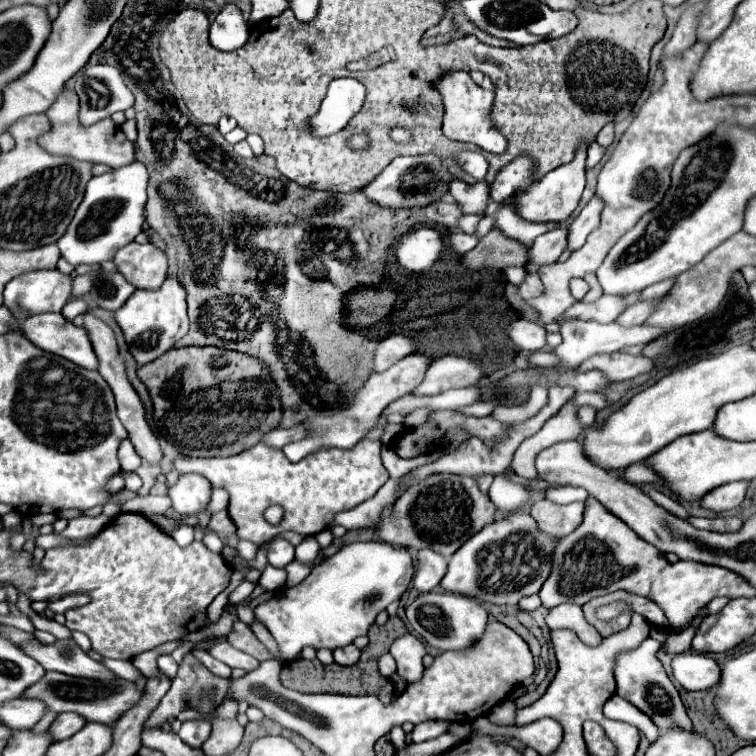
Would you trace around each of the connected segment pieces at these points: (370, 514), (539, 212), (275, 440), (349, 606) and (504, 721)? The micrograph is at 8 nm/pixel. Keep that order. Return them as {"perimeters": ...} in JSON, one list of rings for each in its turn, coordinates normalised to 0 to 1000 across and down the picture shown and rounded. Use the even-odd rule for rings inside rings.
{"perimeters":[[[[513,635],[489,661],[484,661],[481,667],[466,672],[466,675],[458,675],[458,677],[450,677],[442,690],[437,696],[455,696],[458,701],[476,701],[476,698],[489,698],[497,693],[503,677],[508,669],[513,669],[516,664],[521,664],[521,651],[524,651],[524,643],[526,643],[529,635]]],[[[775,193],[767,196],[767,201],[762,201],[759,212],[754,217],[746,217],[730,228],[725,228],[717,241],[709,241],[704,249],[693,251],[690,259],[683,265],[683,275],[685,275],[685,283],[696,291],[704,291],[704,294],[749,294],[765,267],[767,267],[767,259],[770,259],[770,251],[772,251],[775,243],[774,216],[776,209]]],[[[394,561],[389,566],[365,566],[365,569],[357,569],[349,577],[349,587],[357,587],[360,593],[373,593],[384,585],[402,582],[405,577],[407,577],[407,563],[405,561]]],[[[474,717],[474,720],[458,720],[447,733],[437,735],[426,746],[421,746],[407,765],[402,765],[392,775],[376,775],[378,780],[365,783],[357,794],[341,799],[336,804],[336,817],[347,823],[354,836],[362,841],[362,847],[370,854],[373,874],[386,874],[405,857],[413,854],[415,860],[434,857],[444,860],[458,852],[466,852],[468,844],[484,841],[487,831],[495,825],[503,807],[508,807],[516,796],[532,788],[532,783],[540,778],[545,767],[548,751],[545,738],[540,728],[524,725],[508,717]]],[[[667,926],[656,933],[646,946],[648,954],[661,960],[680,960],[683,950],[683,931],[675,926]]]]}

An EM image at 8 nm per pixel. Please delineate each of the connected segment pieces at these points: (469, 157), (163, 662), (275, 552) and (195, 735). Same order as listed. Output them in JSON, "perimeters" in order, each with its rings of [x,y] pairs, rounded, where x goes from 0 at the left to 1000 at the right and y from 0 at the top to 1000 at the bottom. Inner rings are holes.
{"perimeters":[[[[606,201],[603,212],[611,217],[611,222],[619,230],[624,230],[632,238],[640,238],[643,225],[646,225],[646,214],[640,212],[638,204],[632,204],[632,201]]],[[[214,865],[214,868],[209,870],[209,884],[212,884],[217,892],[222,892],[222,894],[233,894],[235,878],[230,876],[230,870],[228,870],[225,865]]],[[[362,709],[352,717],[352,735],[360,749],[376,751],[378,746],[384,746],[389,741],[389,722],[381,714]]],[[[249,952],[241,955],[241,963],[235,968],[235,974],[254,989],[265,989],[272,976],[278,974],[278,955],[272,952]]]]}

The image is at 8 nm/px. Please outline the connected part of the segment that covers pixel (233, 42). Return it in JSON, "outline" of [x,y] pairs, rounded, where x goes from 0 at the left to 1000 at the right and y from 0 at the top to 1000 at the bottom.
{"outline":[[[299,5],[291,13],[283,32],[278,34],[278,56],[283,58],[283,63],[302,69],[317,63],[325,53],[328,53],[328,32],[320,24],[320,16],[312,8]]]}

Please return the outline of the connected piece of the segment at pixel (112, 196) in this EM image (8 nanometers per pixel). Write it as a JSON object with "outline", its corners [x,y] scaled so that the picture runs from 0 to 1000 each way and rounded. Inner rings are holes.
{"outline":[[[175,214],[151,228],[124,233],[116,241],[111,265],[101,278],[101,286],[93,294],[87,310],[74,320],[82,339],[95,352],[135,349],[140,344],[148,344],[153,331],[175,320],[188,307],[188,296],[193,291],[193,243],[196,228],[185,214]]]}

